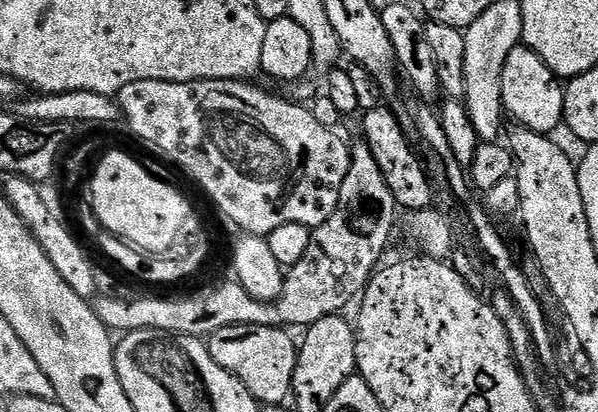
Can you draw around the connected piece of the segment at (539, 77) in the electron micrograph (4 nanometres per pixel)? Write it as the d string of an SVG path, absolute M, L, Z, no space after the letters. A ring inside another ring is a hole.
M520 43L509 53L509 57L505 60L503 75L503 107L510 116L511 113L515 116L514 120L518 124L538 133L547 134L558 124L563 123L563 90L560 78L555 76L553 70L532 49Z

